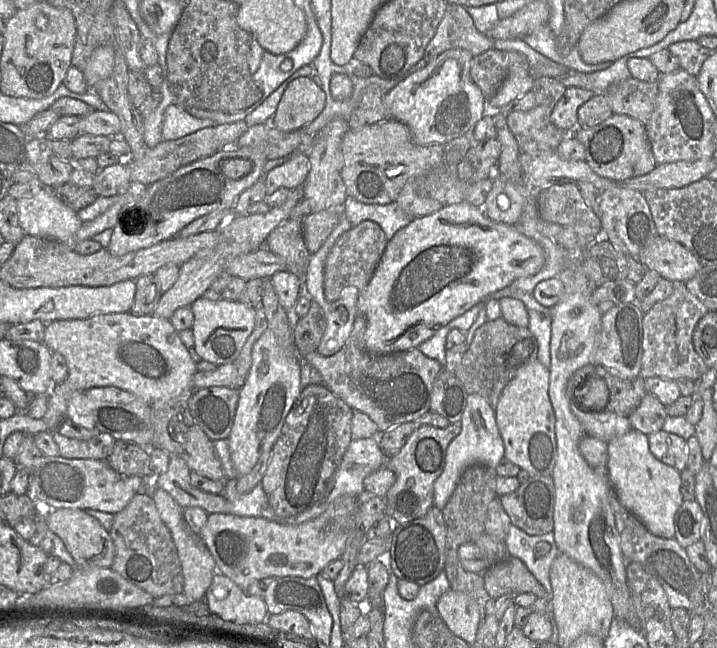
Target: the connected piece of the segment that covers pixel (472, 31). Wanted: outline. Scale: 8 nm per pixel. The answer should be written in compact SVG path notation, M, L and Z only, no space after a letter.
M448 4L433 38L424 51L424 59L412 66L408 73L413 73L422 69L427 63L446 50L462 49L468 51L475 57L492 48L494 48L494 40L477 30L467 10L461 5Z

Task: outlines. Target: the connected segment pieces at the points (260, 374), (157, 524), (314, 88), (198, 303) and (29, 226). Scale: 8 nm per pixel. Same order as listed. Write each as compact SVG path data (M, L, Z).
M266 329L254 343L251 368L239 391L233 426L227 438L237 477L248 474L263 451L273 449L285 419L303 389L301 361L297 349L293 355L285 354L270 329Z
M137 493L122 511L115 514L109 534L115 545L115 557L110 567L114 572L155 599L183 592L184 579L177 549L149 494Z
M312 77L292 80L284 91L270 124L279 131L297 131L310 123L325 106L325 93Z
M202 296L197 298L190 307L194 314L191 330L194 336L193 348L196 353L203 360L217 366L233 363L254 329L256 308L237 300L220 298L212 301Z
M36 185L29 196L17 199L17 204L26 235L68 242L82 224L77 212L56 198L51 188Z

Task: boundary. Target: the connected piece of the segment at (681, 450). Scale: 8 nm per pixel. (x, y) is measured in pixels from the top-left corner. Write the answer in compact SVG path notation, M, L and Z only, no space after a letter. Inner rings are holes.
M663 430L648 435L651 453L681 473L687 467L687 442L682 437Z

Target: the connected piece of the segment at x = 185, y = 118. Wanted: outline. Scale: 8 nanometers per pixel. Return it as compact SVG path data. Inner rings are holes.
M175 104L169 105L162 123L162 141L176 140L202 128L217 125L211 119L200 119L192 116Z

